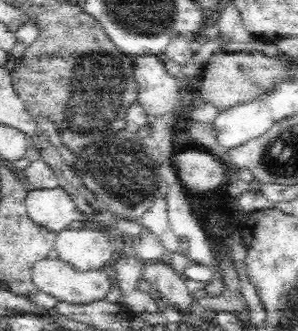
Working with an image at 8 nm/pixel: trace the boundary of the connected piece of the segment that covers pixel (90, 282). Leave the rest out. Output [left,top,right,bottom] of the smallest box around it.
[31,258,116,305]

